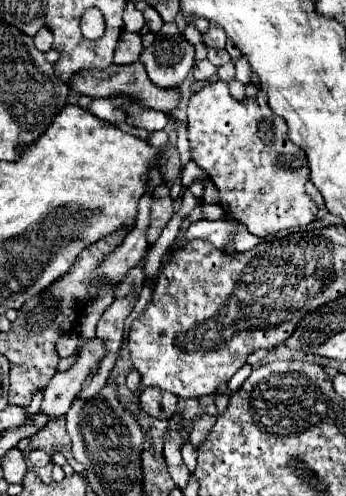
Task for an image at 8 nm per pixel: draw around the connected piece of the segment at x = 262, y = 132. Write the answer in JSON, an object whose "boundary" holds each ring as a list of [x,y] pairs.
{"boundary":[[[226,82],[206,84],[202,90],[192,94],[188,104],[188,140],[192,160],[208,174],[220,192],[220,206],[230,218],[244,224],[250,234],[264,238],[280,230],[308,226],[316,220],[318,206],[304,192],[304,184],[310,176],[304,150],[288,140],[286,120],[268,108],[268,100],[262,90],[258,90],[254,98],[234,100]]]}

